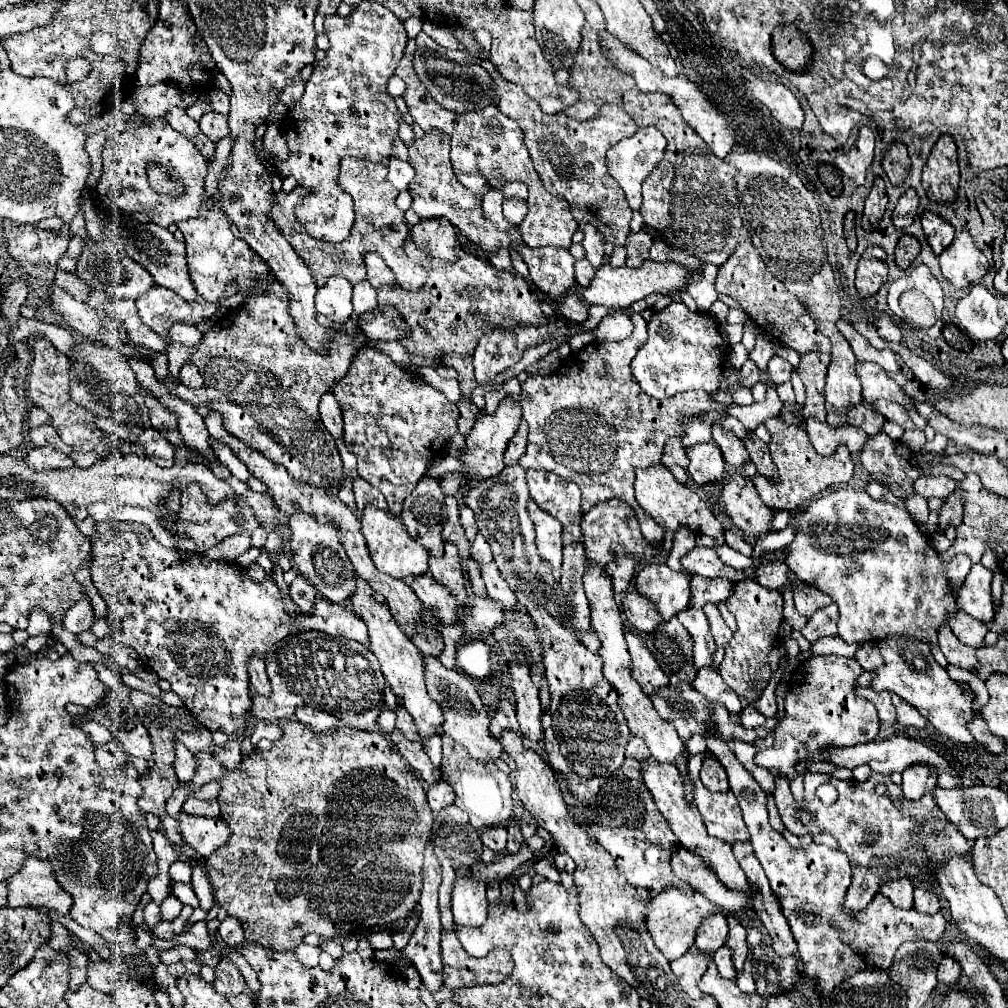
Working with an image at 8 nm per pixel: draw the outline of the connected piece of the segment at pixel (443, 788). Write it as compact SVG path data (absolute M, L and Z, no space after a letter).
M440 780L438 784L432 784L428 788L428 804L434 814L438 814L444 806L448 806L452 802L454 802L454 790L450 788L450 784Z

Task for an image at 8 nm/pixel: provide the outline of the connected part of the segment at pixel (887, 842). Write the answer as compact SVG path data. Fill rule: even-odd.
M806 772L804 774L804 804L798 804L792 798L790 786L786 776L776 778L774 786L774 800L776 808L780 812L780 818L784 826L792 834L822 834L828 832L838 840L838 848L850 858L852 866L852 884L848 888L846 900L844 900L844 910L846 912L860 912L868 906L868 902L874 898L878 892L880 884L886 880L894 880L900 876L908 878L922 878L926 874L926 882L936 880L936 876L930 876L928 872L934 870L934 864L938 860L946 860L946 852L954 852L954 856L970 856L970 842L942 816L942 810L938 808L934 794L928 792L922 796L922 800L902 800L902 808L894 808L892 800L902 796L902 788L896 786L890 776L882 776L872 772L872 776L866 782L856 782L852 780L836 780L828 774L818 774L818 772ZM824 782L832 782L838 790L838 800L832 806L824 806L820 798L816 796L816 788ZM876 784L886 784L888 796L878 796L874 792ZM806 810L814 816L814 820L804 826L798 818L796 812ZM866 830L876 832L880 838L876 844L866 846L864 844L864 834Z

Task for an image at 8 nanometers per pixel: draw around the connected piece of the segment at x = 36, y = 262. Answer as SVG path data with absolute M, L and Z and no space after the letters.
M6 224L4 240L10 256L26 274L52 282L70 236L60 236L34 224Z

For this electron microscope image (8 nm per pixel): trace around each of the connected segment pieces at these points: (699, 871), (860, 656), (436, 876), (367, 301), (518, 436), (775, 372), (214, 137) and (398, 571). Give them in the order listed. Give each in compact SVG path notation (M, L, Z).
M678 842L670 864L672 864L672 872L682 882L692 886L702 896L706 896L716 908L736 912L738 908L746 906L746 898L742 894L726 890L724 884L718 878L714 878L714 872L710 872L710 868L698 856L686 852L686 848L682 848Z
M870 642L870 644L862 644L856 652L856 660L860 662L860 666L864 670L874 670L878 666L882 666L882 658L880 658L880 652L878 652L878 646L876 642Z
M430 842L424 850L424 866L422 866L422 876L424 876L424 888L422 888L422 896L420 896L420 922L418 922L418 928L414 930L408 946L404 950L396 950L395 948L387 950L375 950L374 958L376 960L390 962L397 960L400 955L405 956L418 968L422 980L424 980L424 986L430 990L430 992L436 992L438 988L442 988L442 962L440 962L440 932L442 932L442 926L440 926L440 912L438 912L438 886L442 882L442 866L434 854L434 844Z
M366 280L358 282L358 286L354 286L352 306L354 306L356 316L366 314L366 312L376 312L376 308L378 308L378 304L376 304L376 292L374 292L374 288Z
M522 420L518 432L508 442L508 448L506 448L506 454L504 454L506 464L516 464L520 460L520 456L526 452L526 436L528 436L528 424L526 424L526 420Z
M774 356L774 358L768 362L766 372L770 374L770 378L772 378L774 384L784 384L784 382L790 380L792 366L790 366L786 360L782 360L780 356Z
M210 112L210 114L204 114L200 118L200 130L212 140L212 142L218 142L220 138L228 136L230 130L228 130L228 118L224 114L216 114L216 112Z
M366 506L364 514L362 514L362 530L360 530L366 538L366 546L370 550L370 558L374 562L374 566L398 580L406 580L412 582L418 576L428 574L428 552L424 546L420 546L416 540L410 538L410 534L406 532L404 524L400 520L396 520L394 516L390 516L388 512L382 512L378 508Z

